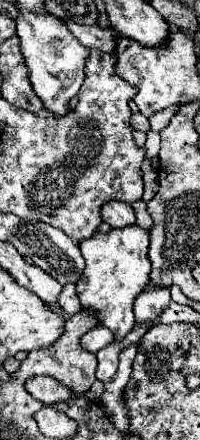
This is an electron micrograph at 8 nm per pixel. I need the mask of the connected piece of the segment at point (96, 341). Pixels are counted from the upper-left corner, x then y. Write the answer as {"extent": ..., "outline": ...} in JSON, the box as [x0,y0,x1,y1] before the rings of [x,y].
{"extent":[82,326,114,352],"outline":[[[96,326],[96,328],[88,330],[88,332],[82,336],[82,348],[88,350],[88,352],[98,352],[98,350],[106,348],[112,340],[114,340],[112,330],[108,330],[108,328],[104,328],[104,326]]]}

